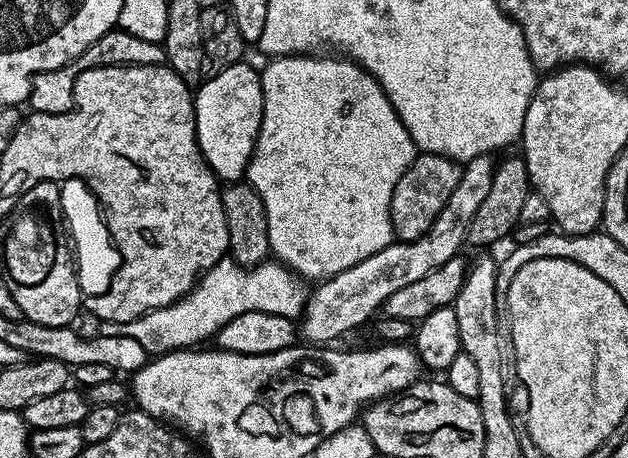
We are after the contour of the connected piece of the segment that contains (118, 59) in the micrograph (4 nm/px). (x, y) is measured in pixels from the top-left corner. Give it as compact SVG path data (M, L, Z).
M109 28L106 33L98 36L98 40L94 40L94 44L90 44L90 48L86 48L86 52L82 52L72 62L62 64L62 68L37 74L32 79L26 106L34 114L64 114L76 104L74 84L82 72L103 66L163 66L165 62L164 47L161 43L138 40L138 36L130 36L130 32Z

